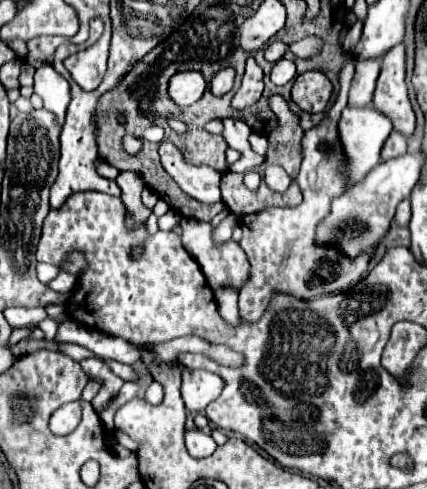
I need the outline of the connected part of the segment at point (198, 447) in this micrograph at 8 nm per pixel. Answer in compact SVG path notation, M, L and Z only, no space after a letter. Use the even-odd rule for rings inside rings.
M192 430L192 432L186 432L186 448L188 448L190 456L206 458L216 450L216 442L212 440L212 436L208 436L200 430Z

